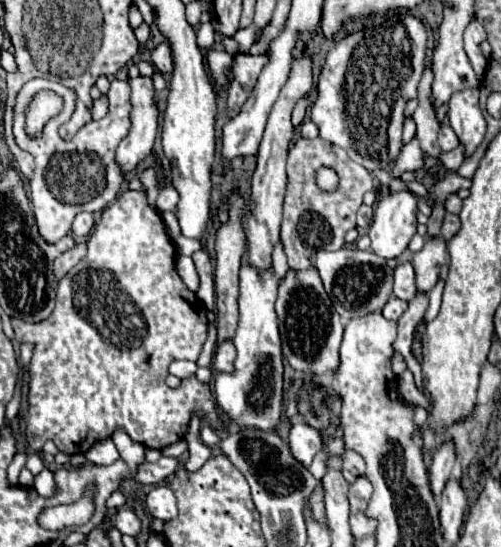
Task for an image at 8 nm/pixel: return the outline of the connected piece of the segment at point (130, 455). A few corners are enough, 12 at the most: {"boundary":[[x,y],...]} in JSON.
{"boundary":[[117,429],[111,437],[121,461],[135,473],[145,461],[145,447]]}

